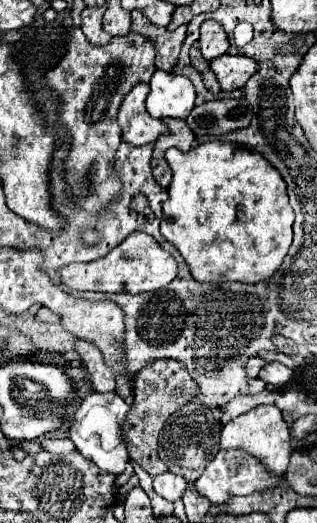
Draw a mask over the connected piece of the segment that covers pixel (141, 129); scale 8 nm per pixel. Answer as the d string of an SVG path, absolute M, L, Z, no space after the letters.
M138 83L136 87L132 87L132 91L124 97L120 113L118 113L122 141L136 145L136 147L154 143L160 135L168 133L166 123L162 119L150 117L144 107L144 99L148 91L150 87L146 83Z

